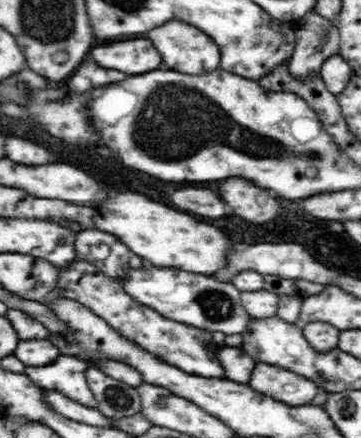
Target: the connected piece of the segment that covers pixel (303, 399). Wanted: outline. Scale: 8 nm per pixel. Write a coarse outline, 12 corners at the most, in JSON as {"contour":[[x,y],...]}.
{"contour":[[256,363],[247,385],[291,407],[321,390],[281,366]]}

